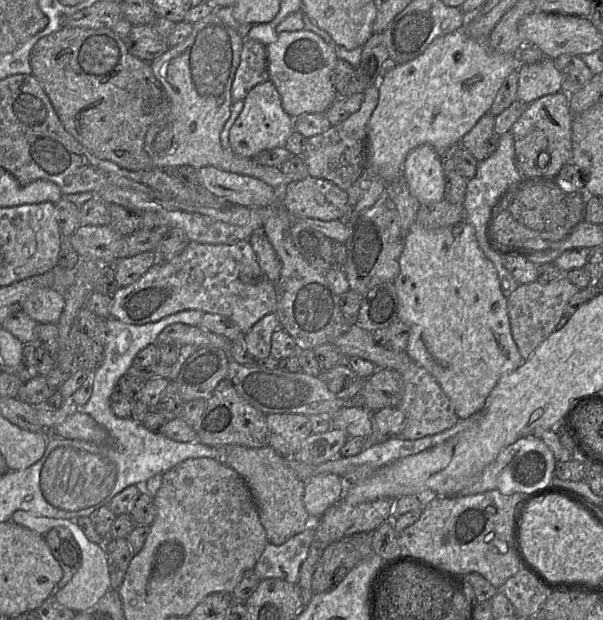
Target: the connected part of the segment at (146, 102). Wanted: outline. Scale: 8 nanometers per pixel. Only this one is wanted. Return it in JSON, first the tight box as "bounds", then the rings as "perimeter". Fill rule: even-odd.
{"bounds":[29,27,171,171],"perimeter":[[[62,27],[58,31],[55,31],[50,35],[44,36],[38,40],[30,52],[29,60],[32,69],[32,75],[42,85],[63,127],[81,145],[83,145],[96,157],[111,161],[126,170],[142,171],[155,168],[149,155],[144,149],[145,136],[151,126],[164,126],[164,124],[168,123],[168,115],[171,111],[170,101],[164,86],[155,77],[150,63],[145,62],[131,54],[127,49],[123,38],[118,36],[111,28],[88,29]]]}

